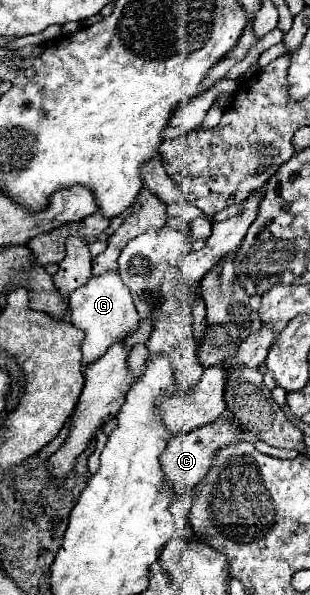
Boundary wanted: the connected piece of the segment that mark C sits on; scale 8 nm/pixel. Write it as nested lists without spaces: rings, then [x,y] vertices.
[[[218,418],[218,422],[212,422],[208,426],[200,426],[192,432],[186,432],[182,436],[172,438],[172,442],[168,444],[168,450],[162,454],[160,460],[164,466],[166,480],[172,482],[176,494],[182,496],[190,488],[194,488],[208,474],[218,450],[222,450],[224,446],[232,446],[236,442],[244,442],[246,440],[244,434],[246,434],[246,430],[240,430],[230,418]]]

